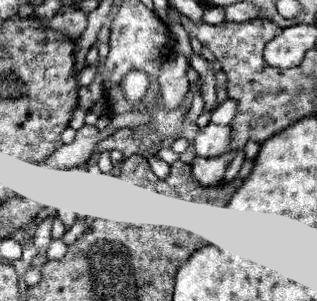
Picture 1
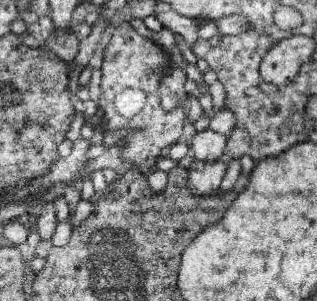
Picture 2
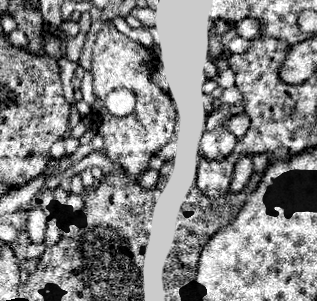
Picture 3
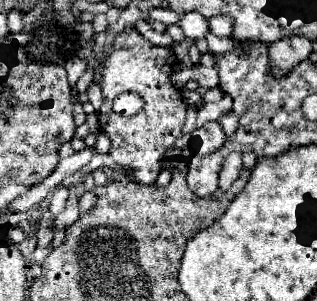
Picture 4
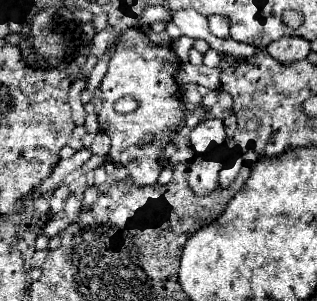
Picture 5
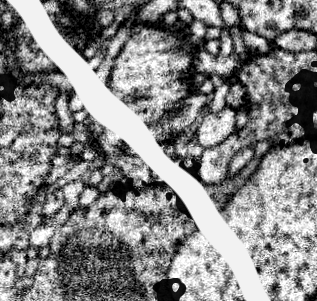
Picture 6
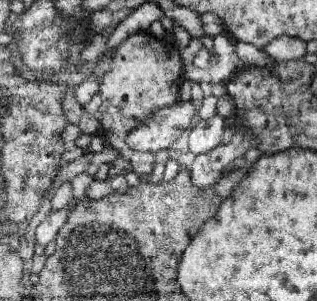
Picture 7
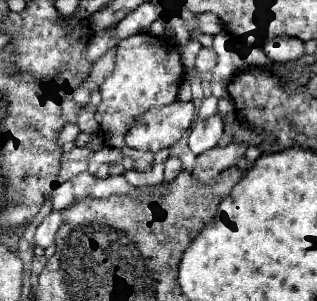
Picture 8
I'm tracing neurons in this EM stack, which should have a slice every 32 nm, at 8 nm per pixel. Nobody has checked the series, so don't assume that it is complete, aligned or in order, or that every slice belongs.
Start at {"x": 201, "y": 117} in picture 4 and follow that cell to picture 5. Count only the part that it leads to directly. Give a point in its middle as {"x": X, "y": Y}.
{"x": 224, "y": 109}

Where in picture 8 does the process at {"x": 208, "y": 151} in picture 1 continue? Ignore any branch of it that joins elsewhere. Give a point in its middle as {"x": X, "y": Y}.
{"x": 205, "y": 132}

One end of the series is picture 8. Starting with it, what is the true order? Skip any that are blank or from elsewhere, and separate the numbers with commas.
8, 7, 6, 5, 4, 3, 2, 1

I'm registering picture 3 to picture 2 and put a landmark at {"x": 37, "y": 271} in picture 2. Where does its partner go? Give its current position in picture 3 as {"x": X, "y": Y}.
{"x": 31, "y": 270}

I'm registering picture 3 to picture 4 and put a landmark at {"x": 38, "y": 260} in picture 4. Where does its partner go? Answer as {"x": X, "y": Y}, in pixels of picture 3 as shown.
{"x": 31, "y": 259}

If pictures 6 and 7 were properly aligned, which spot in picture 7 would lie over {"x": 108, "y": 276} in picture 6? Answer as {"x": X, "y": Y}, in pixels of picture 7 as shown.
{"x": 117, "y": 268}

